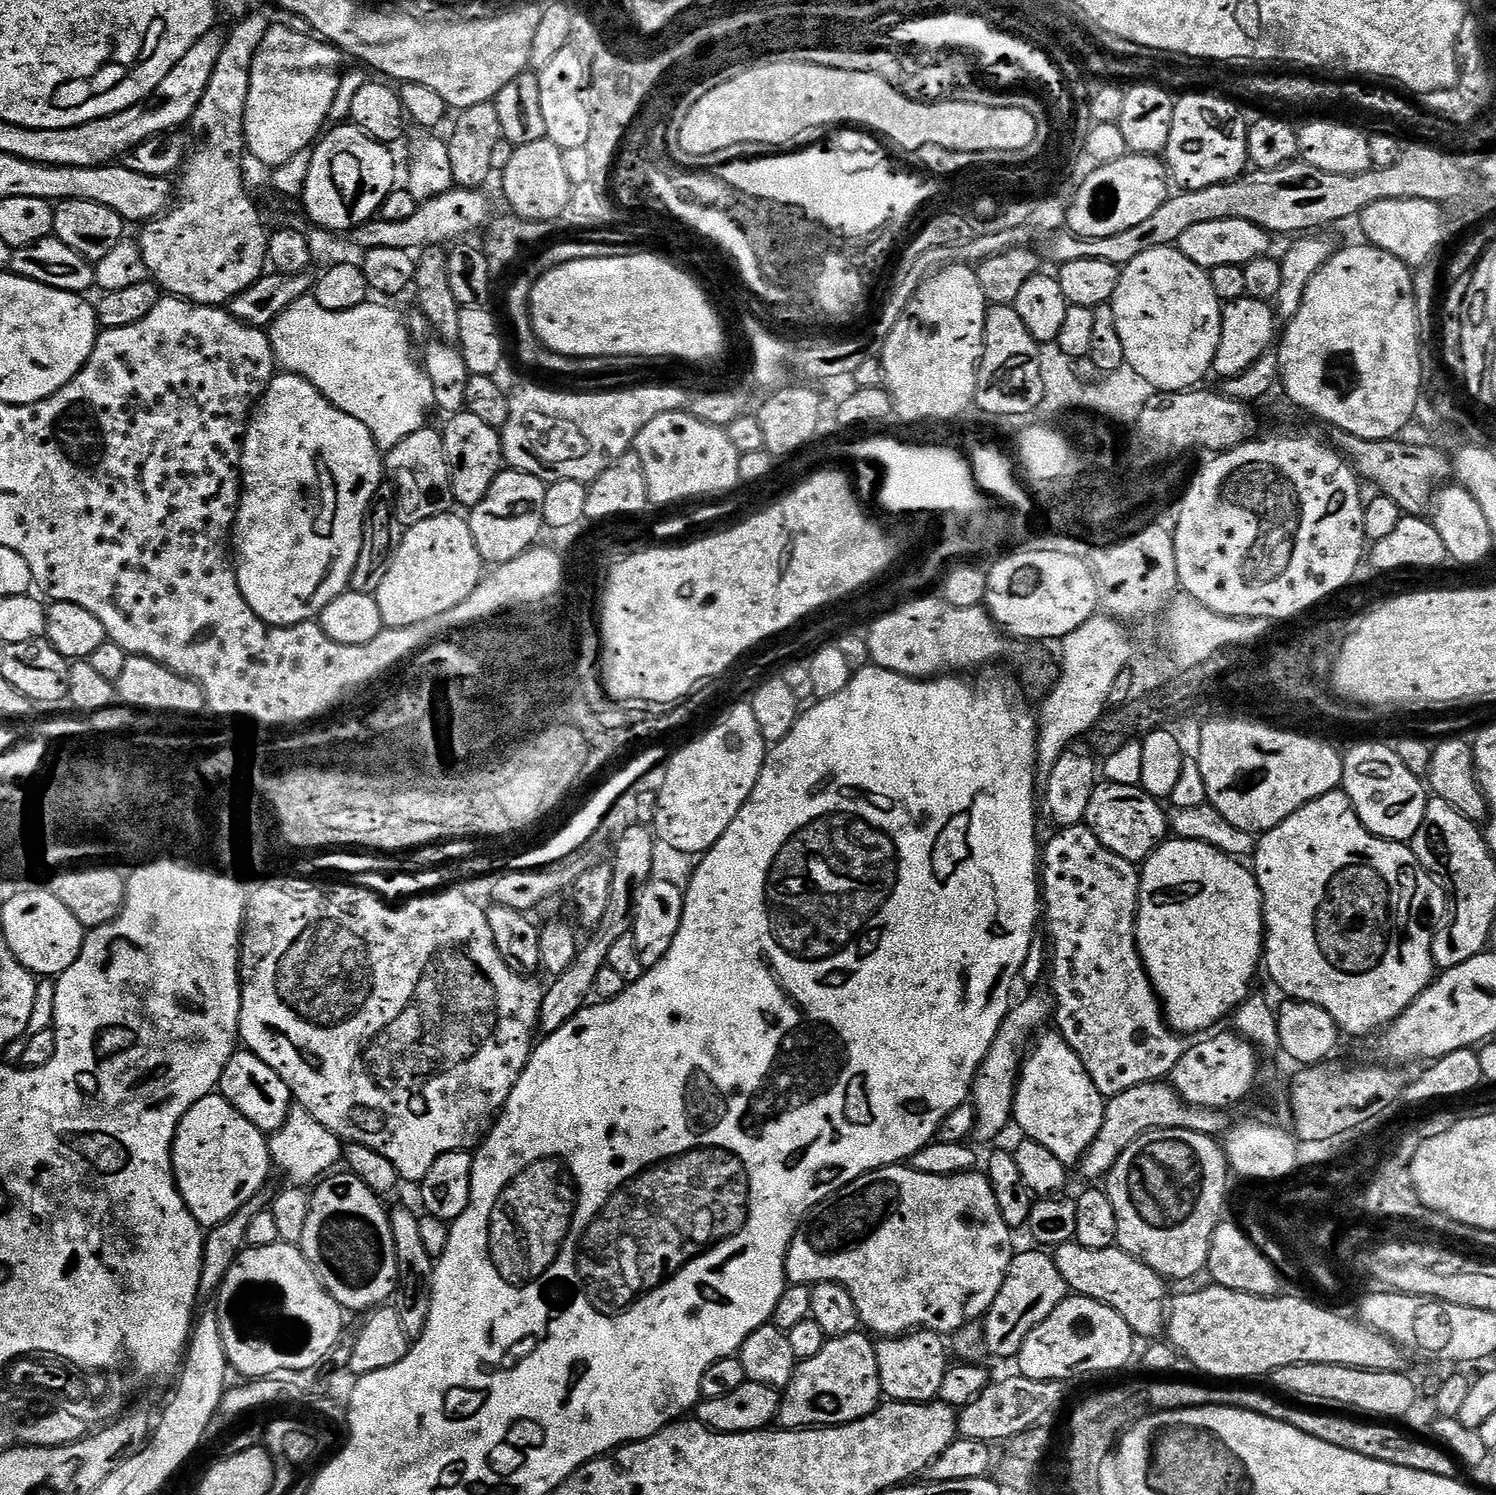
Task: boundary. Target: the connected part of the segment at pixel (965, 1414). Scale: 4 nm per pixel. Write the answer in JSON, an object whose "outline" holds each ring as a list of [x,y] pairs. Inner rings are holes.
{"outline":[[[1013,1374],[998,1382],[993,1381],[957,1415],[957,1433],[965,1440],[1006,1442],[1024,1430],[1039,1427],[1048,1422],[1064,1404],[1067,1385],[1059,1380],[1034,1380]]]}

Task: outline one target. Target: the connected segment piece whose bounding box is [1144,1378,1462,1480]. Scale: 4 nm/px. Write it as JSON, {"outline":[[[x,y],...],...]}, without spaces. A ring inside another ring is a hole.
{"outline":[[[1156,1378],[1152,1385],[1145,1390],[1144,1396],[1148,1399],[1149,1413],[1169,1412],[1170,1410],[1178,1410],[1179,1408],[1201,1408],[1202,1406],[1230,1406],[1238,1410],[1250,1410],[1254,1414],[1262,1414],[1262,1418],[1274,1418],[1278,1422],[1286,1422],[1290,1426],[1294,1426],[1298,1430],[1302,1430],[1306,1434],[1310,1434],[1314,1438],[1322,1438],[1322,1442],[1330,1442],[1330,1446],[1339,1446],[1341,1450],[1350,1450],[1354,1454],[1362,1454],[1362,1458],[1374,1458],[1378,1462],[1390,1462],[1394,1466],[1406,1466],[1410,1470],[1422,1470],[1426,1474],[1438,1474],[1442,1478],[1457,1479],[1462,1471],[1461,1465],[1443,1447],[1437,1446],[1435,1443],[1423,1444],[1420,1440],[1411,1440],[1404,1432],[1399,1432],[1396,1428],[1391,1428],[1388,1422],[1369,1422],[1364,1418],[1356,1418],[1360,1420],[1351,1420],[1348,1416],[1335,1416],[1332,1412],[1307,1412],[1304,1408],[1295,1408],[1295,1403],[1285,1402],[1283,1399],[1277,1398],[1271,1391],[1259,1392],[1256,1388],[1248,1388],[1252,1386],[1216,1386],[1220,1388],[1207,1388],[1204,1384],[1195,1384],[1192,1380],[1166,1380],[1170,1378]]]}

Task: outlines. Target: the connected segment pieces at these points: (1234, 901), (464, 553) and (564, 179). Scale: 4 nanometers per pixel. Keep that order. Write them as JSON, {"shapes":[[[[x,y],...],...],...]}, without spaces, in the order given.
{"shapes":[[[[1169,838],[1142,865],[1136,948],[1160,997],[1164,1019],[1178,1033],[1204,1034],[1215,1029],[1219,1020],[1227,1016],[1229,1019],[1237,1006],[1248,999],[1256,971],[1261,971],[1266,931],[1264,895],[1260,893],[1255,871],[1240,864],[1243,863],[1237,857],[1227,856],[1214,846]]],[[[456,515],[426,518],[426,522],[418,522],[413,528],[407,529],[401,540],[399,537],[392,561],[386,570],[386,579],[374,594],[378,610],[382,610],[386,628],[405,628],[418,622],[426,622],[426,618],[438,618],[438,614],[446,614],[446,610],[454,610],[458,602],[470,598],[470,594],[479,586],[482,579],[482,561],[478,554],[478,546],[474,542],[467,519],[463,515]]],[[[546,138],[516,145],[514,158],[510,158],[502,174],[504,196],[515,215],[524,220],[556,222],[560,215],[569,211],[573,184],[565,171],[563,152],[564,149]]]]}

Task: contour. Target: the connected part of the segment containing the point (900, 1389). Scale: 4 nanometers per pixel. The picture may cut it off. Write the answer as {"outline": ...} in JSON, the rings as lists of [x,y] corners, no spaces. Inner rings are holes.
{"outline":[[[919,1329],[900,1337],[883,1337],[875,1345],[881,1393],[895,1403],[931,1403],[939,1397],[942,1381],[950,1367],[945,1340],[939,1333]]]}

